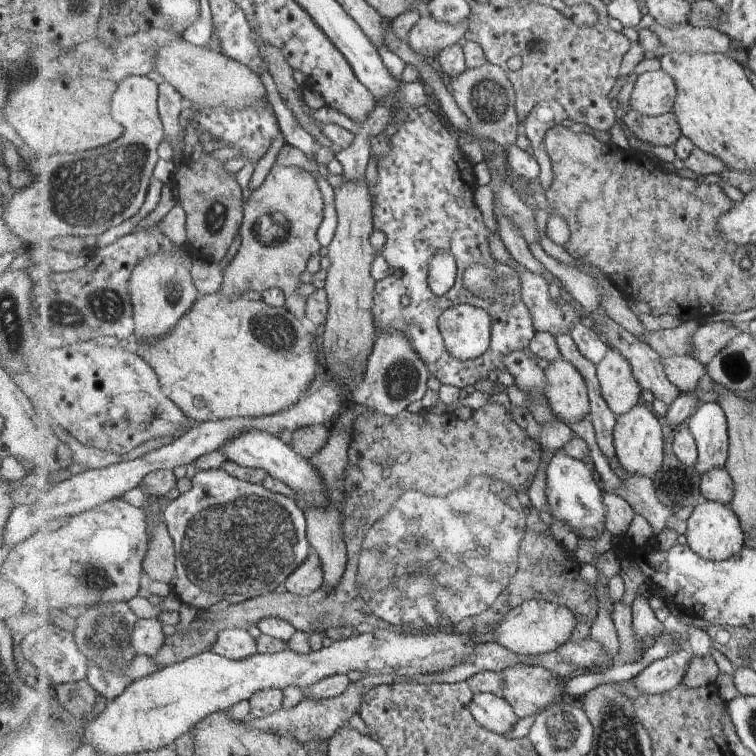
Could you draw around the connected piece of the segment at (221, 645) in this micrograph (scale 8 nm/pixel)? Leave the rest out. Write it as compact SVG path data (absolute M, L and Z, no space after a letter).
M243 628L219 632L212 650L233 660L249 658L258 652L258 641Z

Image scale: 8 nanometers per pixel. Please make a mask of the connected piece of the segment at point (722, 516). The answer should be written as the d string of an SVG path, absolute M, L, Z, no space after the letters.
M705 501L695 506L688 518L688 530L685 534L687 544L699 556L707 560L724 561L737 556L746 546L746 535L738 514L731 506L720 502Z

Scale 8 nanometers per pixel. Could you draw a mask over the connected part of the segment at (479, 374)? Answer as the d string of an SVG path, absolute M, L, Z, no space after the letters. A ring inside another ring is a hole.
M427 106L409 108L406 114L399 112L395 122L399 124L399 130L391 138L391 152L381 158L379 182L375 186L371 186L370 189L374 201L374 228L385 234L386 244L383 246L381 255L391 271L391 274L377 281L375 287L374 314L375 326L378 327L377 336L383 336L383 332L391 332L391 330L403 332L409 338L409 342L413 344L413 348L417 350L417 354L423 358L423 362L426 362L431 375L435 376L441 385L467 388L471 384L489 379L489 372L502 367L506 362L507 354L528 348L531 341L534 340L537 330L533 318L531 318L531 311L527 308L527 303L523 302L522 282L519 273L512 265L501 264L499 260L495 260L495 256L491 254L491 246L489 246L491 232L487 228L487 224L483 222L483 214L477 210L474 201L475 190L479 186L477 178L475 178L475 168L467 160L467 156L463 154L460 143L457 142L455 136L449 134L449 129L443 126L443 122L437 118L437 114L431 112ZM443 250L448 250L455 258L455 264L458 264L458 275L455 286L447 294L437 296L429 284L429 264L431 264L433 256L437 252L443 252ZM475 264L485 264L485 266L493 264L497 272L501 270L503 274L507 274L505 280L509 290L511 290L507 294L507 306L501 304L501 300L499 300L499 304L491 304L489 300L485 300L485 304L481 304L481 300L477 296L473 296L473 293L469 294L463 274L465 274L466 267L475 266ZM405 296L410 299L407 306L403 306ZM459 304L481 307L492 316L493 321L497 320L497 322L493 322L491 328L492 336L489 350L469 361L454 357L449 352L439 328L441 314L445 310L449 310L451 306L459 306Z

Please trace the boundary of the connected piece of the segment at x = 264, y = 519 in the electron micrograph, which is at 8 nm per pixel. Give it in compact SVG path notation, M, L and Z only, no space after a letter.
M223 468L197 472L192 478L192 488L189 492L181 494L177 499L165 503L163 521L167 524L167 528L175 541L177 551L177 574L170 583L172 592L176 594L181 602L187 605L194 605L197 610L201 611L208 611L208 608L213 606L213 594L219 594L219 596L225 598L225 600L239 600L239 603L242 603L243 600L245 600L245 582L247 582L247 576L249 576L249 578L255 578L255 580L261 582L261 584L269 584L269 586L275 586L275 588L281 586L281 584L286 584L286 580L291 574L311 557L311 550L313 549L308 539L306 511L302 509L302 505L294 498L289 498L289 496L285 496L284 494L277 494L262 484L258 485L239 480L239 478L235 478L234 475L227 474L227 471Z

